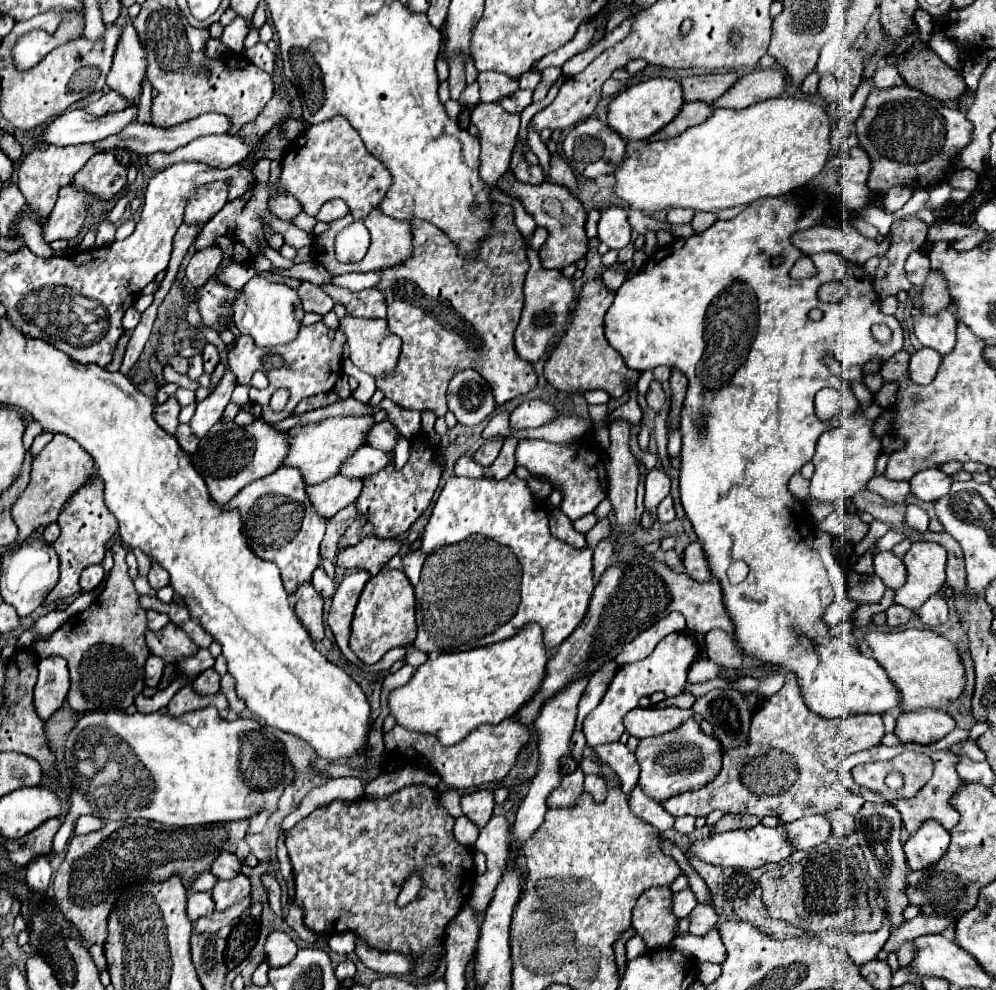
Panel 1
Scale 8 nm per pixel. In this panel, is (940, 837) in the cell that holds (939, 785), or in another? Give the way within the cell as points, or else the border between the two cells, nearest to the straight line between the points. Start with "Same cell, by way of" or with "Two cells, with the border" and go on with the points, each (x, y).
Two cells, with the border (910, 834), (916, 832), (928, 820), (936, 820), (946, 830), (951, 831)

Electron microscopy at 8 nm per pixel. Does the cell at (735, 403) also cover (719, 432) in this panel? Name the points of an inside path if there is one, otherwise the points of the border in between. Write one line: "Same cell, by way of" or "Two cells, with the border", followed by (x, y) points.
Same cell, by way of (726, 418)

